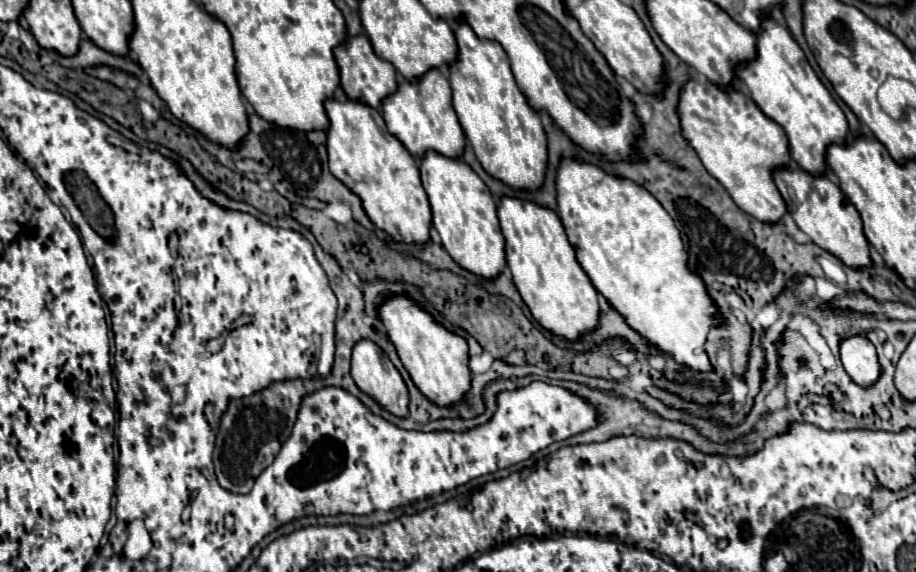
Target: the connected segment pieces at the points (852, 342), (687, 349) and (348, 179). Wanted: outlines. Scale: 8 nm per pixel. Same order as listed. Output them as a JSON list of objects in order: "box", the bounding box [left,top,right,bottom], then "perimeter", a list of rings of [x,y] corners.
[{"box":[840,335,880,387],"perimeter":[[[856,335],[840,343],[840,359],[850,379],[860,387],[872,387],[880,375],[880,363],[874,345],[864,337]]]},{"box":[558,159,722,373],"perimeter":[[[562,159],[558,167],[558,217],[566,229],[570,245],[576,249],[576,259],[584,273],[590,277],[598,293],[606,297],[630,329],[634,329],[648,345],[670,355],[678,365],[696,373],[712,373],[714,367],[704,351],[706,337],[712,327],[722,323],[722,315],[706,291],[706,283],[690,271],[682,237],[666,209],[646,189],[628,179],[606,175],[600,167],[580,163],[576,159]]]},{"box":[326,101,432,245],"perimeter":[[[326,101],[326,115],[330,119],[328,127],[328,159],[330,159],[330,173],[340,179],[354,195],[360,197],[362,209],[366,211],[368,219],[382,231],[386,231],[392,241],[408,243],[408,245],[424,245],[430,241],[430,225],[432,225],[432,211],[426,197],[426,191],[420,183],[420,171],[412,155],[406,147],[388,133],[382,115],[358,101]]]}]

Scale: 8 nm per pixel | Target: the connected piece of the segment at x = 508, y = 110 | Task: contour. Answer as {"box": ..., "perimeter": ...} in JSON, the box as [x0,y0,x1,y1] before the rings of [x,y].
{"box":[450,23,548,191],"perimeter":[[[460,23],[456,25],[458,61],[450,65],[450,85],[454,95],[454,111],[474,149],[484,171],[510,185],[516,191],[536,191],[544,185],[548,167],[546,133],[540,115],[526,103],[520,93],[506,51],[500,43],[478,39],[474,31]]]}

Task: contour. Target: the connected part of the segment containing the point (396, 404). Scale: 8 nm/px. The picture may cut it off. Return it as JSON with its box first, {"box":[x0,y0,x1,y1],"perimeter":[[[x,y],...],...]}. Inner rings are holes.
{"box":[352,339,408,417],"perimeter":[[[362,339],[356,343],[352,351],[352,379],[356,381],[358,389],[366,395],[370,395],[380,407],[390,411],[396,417],[408,415],[408,389],[398,373],[398,369],[390,363],[390,359],[368,339]]]}

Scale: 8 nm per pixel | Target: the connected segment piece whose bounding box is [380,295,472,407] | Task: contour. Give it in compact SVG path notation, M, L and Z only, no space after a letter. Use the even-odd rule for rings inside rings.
M396 295L386 299L386 303L380 307L380 319L406 371L410 373L410 379L420 389L420 393L438 407L450 407L462 403L464 395L470 391L470 377L472 377L468 369L466 341L456 333L446 331L408 297Z

